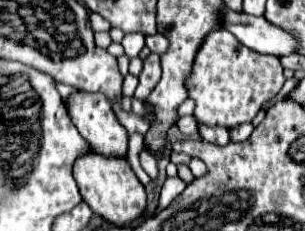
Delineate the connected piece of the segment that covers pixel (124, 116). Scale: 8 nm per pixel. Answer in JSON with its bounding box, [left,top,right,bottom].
[113,103,149,135]

